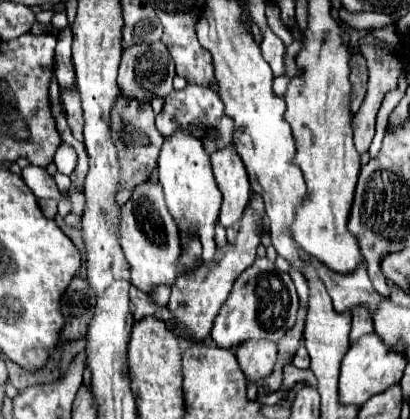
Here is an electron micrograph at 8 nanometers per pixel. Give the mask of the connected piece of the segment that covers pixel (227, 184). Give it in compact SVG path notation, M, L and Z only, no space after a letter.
M228 147L226 151L216 151L212 155L212 171L218 189L224 195L220 209L220 225L230 227L242 219L242 213L250 201L248 175L234 147Z

